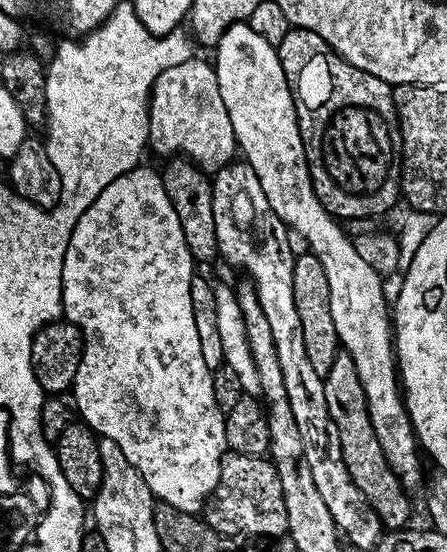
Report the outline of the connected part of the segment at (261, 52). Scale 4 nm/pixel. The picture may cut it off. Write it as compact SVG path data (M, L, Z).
M239 22L223 30L221 38L213 45L212 52L220 98L224 98L224 110L228 110L228 118L232 118L235 145L240 149L241 155L242 152L246 155L243 156L245 163L250 164L252 170L256 170L256 178L260 178L260 190L264 190L268 206L272 206L274 213L283 220L291 233L299 232L306 239L305 247L314 253L320 266L324 266L324 274L328 278L332 326L336 326L339 345L350 355L352 362L356 362L356 374L360 374L360 386L364 386L364 398L368 402L368 414L372 418L372 430L376 430L380 450L384 450L390 468L398 475L402 485L407 490L414 490L414 487L418 483L419 487L424 480L423 457L420 455L418 438L406 412L404 393L400 387L392 335L392 308L388 303L388 296L386 300L385 290L382 289L384 280L376 270L372 270L372 266L368 266L368 262L364 262L364 258L360 258L360 254L356 254L353 239L349 235L346 237L345 230L341 228L343 225L318 201L318 195L312 186L310 167L306 161L306 147L300 134L294 93L286 81L278 49L260 38L260 34L256 34L256 30L252 30L249 23Z

